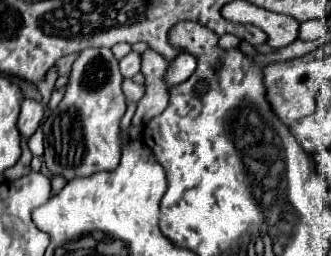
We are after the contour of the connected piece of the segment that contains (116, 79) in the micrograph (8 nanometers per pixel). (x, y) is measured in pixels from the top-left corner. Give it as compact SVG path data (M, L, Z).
M87 48L79 54L71 70L65 98L43 126L43 160L53 176L63 176L69 182L119 166L125 144L121 118L127 110L121 84L123 74L119 72L119 60L109 48Z

